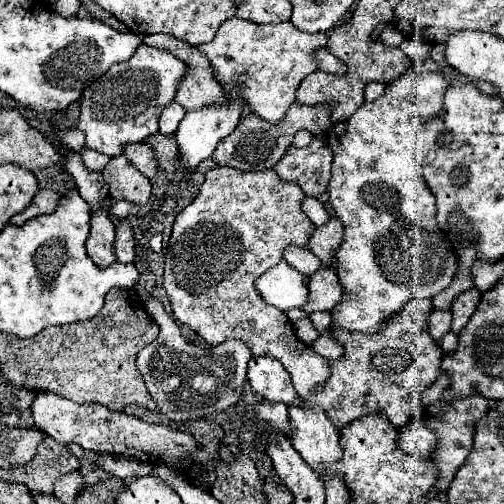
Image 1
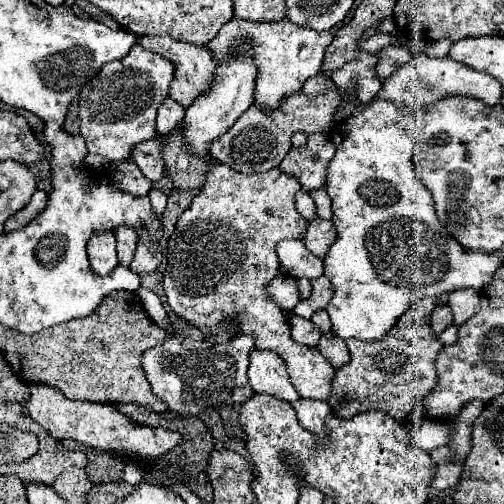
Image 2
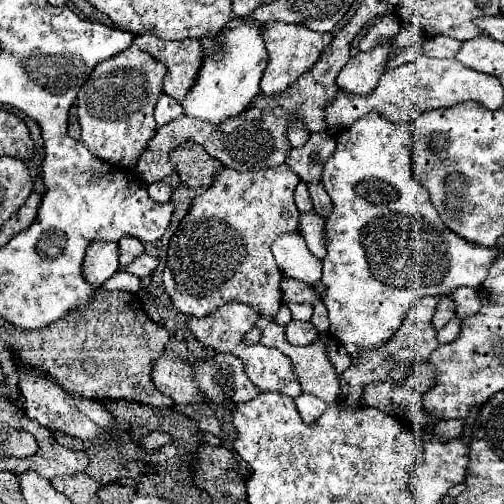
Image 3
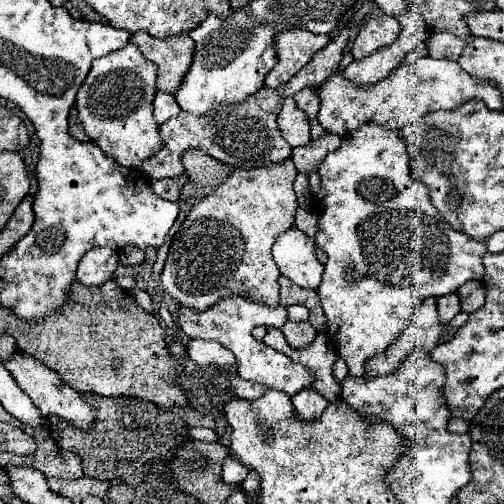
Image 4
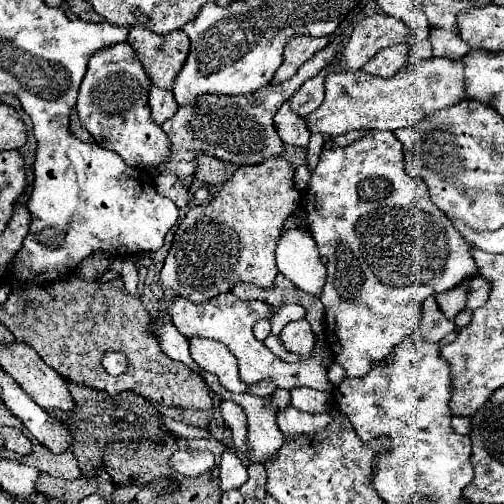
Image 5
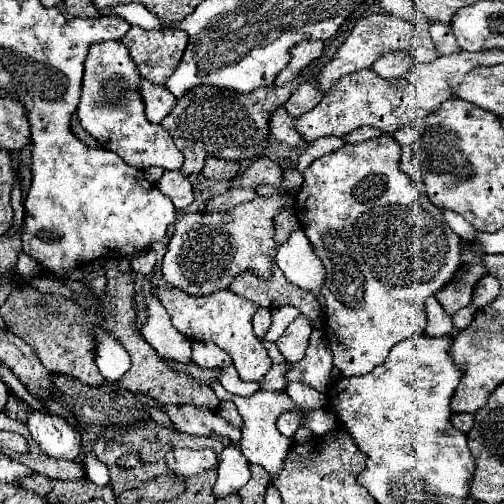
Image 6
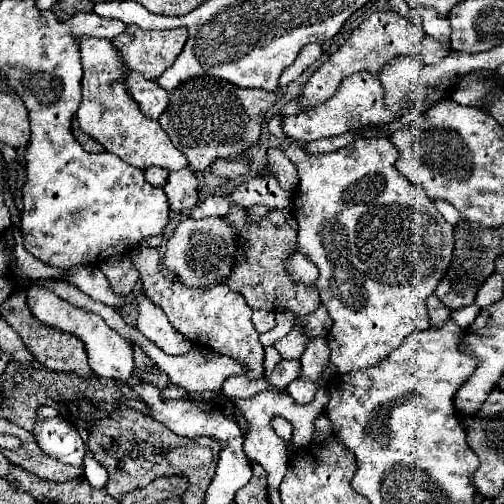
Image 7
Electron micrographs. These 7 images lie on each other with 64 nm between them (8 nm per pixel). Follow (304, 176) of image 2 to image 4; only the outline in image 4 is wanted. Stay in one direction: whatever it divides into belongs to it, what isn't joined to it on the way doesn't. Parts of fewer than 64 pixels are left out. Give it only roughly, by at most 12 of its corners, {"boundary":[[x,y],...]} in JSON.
{"boundary":[[324,132],[318,140],[294,148],[290,160],[298,172],[318,172],[324,156],[342,136]]}

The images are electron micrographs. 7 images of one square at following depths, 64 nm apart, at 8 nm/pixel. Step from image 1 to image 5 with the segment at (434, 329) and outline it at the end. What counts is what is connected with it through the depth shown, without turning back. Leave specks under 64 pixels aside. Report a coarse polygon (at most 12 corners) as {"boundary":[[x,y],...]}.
{"boundary":[[466,284],[436,296],[444,316],[464,310]]}

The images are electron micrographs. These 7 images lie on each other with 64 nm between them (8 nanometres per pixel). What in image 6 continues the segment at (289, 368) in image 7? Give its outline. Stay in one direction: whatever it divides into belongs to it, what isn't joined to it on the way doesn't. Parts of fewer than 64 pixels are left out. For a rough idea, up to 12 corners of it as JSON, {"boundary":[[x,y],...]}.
{"boundary":[[286,366],[270,370],[260,390],[280,392],[286,388]]}

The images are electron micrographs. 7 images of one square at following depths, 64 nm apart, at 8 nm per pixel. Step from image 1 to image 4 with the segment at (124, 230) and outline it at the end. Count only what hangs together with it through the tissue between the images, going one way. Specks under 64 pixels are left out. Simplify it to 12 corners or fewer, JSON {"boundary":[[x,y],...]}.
{"boundary":[[126,246],[120,252],[120,264],[142,264],[144,250]]}

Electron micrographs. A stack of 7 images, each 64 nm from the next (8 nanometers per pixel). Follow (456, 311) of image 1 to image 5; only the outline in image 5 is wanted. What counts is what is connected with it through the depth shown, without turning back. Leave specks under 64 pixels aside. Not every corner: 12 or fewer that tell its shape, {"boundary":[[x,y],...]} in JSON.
{"boundary":[[482,276],[468,280],[466,308],[476,310],[488,300]]}

